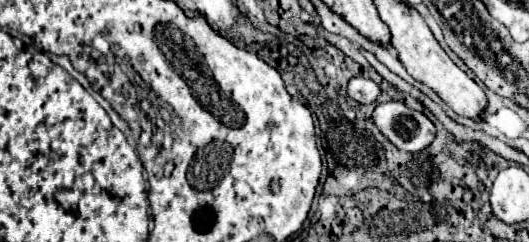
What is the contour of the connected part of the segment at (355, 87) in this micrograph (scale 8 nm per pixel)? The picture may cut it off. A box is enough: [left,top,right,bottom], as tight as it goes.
[347,78,381,104]

